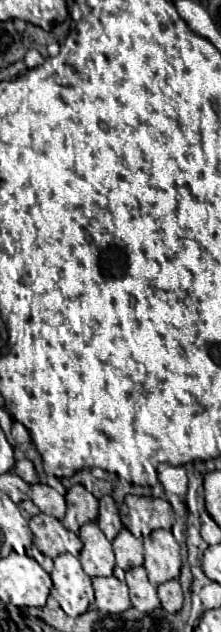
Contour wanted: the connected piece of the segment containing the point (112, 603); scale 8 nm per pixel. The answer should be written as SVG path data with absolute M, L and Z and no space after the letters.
M116 576L108 578L94 578L94 592L96 592L96 608L100 612L110 612L118 614L130 608L130 598L128 598L128 586L120 582Z

